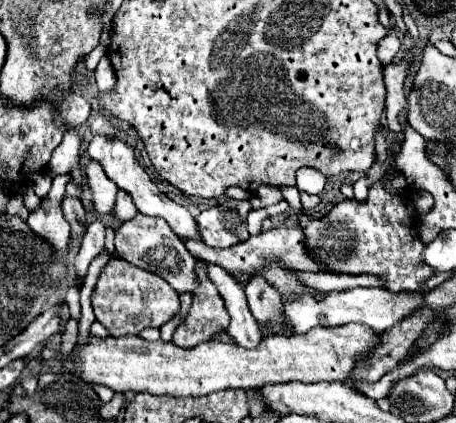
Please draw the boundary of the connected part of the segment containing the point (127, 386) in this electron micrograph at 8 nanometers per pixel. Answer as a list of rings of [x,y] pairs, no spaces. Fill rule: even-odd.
[[[349,323],[343,327],[317,327],[303,335],[275,335],[273,339],[263,339],[255,349],[239,347],[237,343],[221,343],[221,341],[205,341],[191,349],[177,347],[171,341],[145,341],[141,337],[95,337],[89,335],[85,345],[77,345],[75,355],[69,353],[67,361],[63,361],[63,367],[77,375],[79,379],[87,383],[99,383],[113,391],[135,391],[135,393],[151,393],[151,395],[175,395],[175,397],[201,397],[209,395],[213,391],[225,391],[225,389],[255,389],[263,387],[267,383],[289,383],[289,381],[301,381],[301,383],[317,383],[317,381],[345,381],[357,359],[361,359],[371,347],[379,343],[379,335],[371,335],[367,327],[359,323]]]

